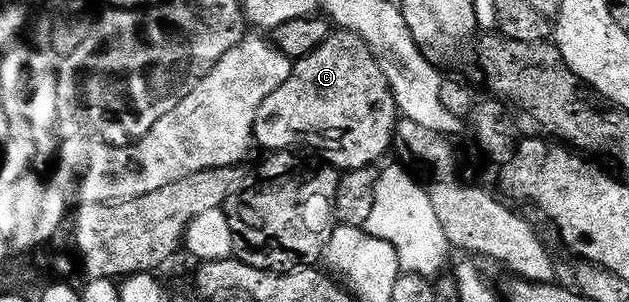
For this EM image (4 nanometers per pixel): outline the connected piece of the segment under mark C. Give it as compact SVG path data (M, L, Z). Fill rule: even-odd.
M335 31L325 43L321 43L321 47L317 47L317 51L313 51L313 55L298 58L291 66L289 79L285 79L285 83L281 83L281 87L277 87L277 91L273 91L273 95L269 95L269 99L265 99L255 120L255 143L260 150L263 148L267 149L266 151L310 151L322 158L326 164L334 165L340 171L360 169L366 165L379 163L379 160L386 155L387 148L389 150L392 148L395 139L395 126L400 117L399 108L395 105L395 96L391 93L391 84L387 81L387 76L383 73L378 58L371 54L371 48L356 33Z

